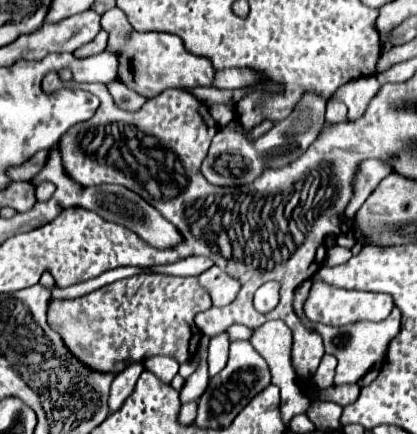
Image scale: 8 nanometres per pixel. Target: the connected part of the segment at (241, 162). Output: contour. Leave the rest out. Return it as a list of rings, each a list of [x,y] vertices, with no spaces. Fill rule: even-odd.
[[[306,94],[294,106],[288,118],[276,122],[274,128],[264,136],[260,136],[254,144],[248,142],[238,132],[220,128],[202,164],[202,174],[208,178],[208,182],[216,186],[242,186],[256,180],[262,174],[264,166],[286,166],[286,162],[294,162],[316,140],[316,134],[324,124],[324,112],[326,112],[326,98]]]

